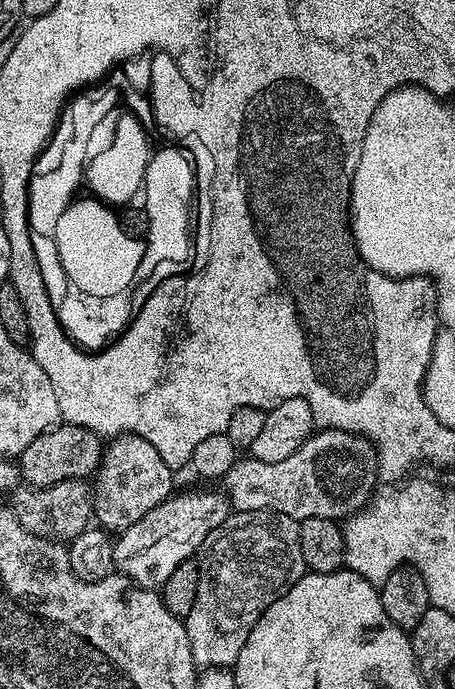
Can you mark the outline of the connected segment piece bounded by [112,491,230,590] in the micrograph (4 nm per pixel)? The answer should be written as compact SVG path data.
M223 491L173 494L115 537L112 549L115 571L139 587L159 589L182 562L199 553L212 529L222 526L229 515L230 501Z

